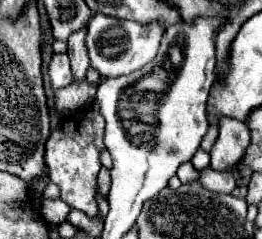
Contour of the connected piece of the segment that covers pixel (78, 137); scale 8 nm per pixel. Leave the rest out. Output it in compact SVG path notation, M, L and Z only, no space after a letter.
M92 103L82 111L76 111L66 119L62 119L62 123L48 137L45 146L44 159L48 177L52 183L60 187L60 199L74 209L84 211L88 217L96 217L98 213L94 193L96 193L96 177L102 167L98 159L98 151L104 147L102 137L104 137L104 121L102 115L98 113L98 103Z

